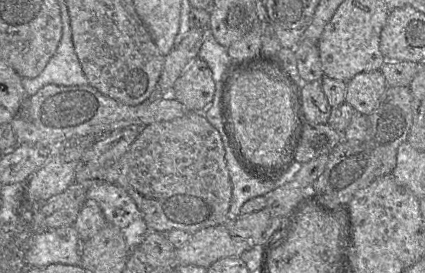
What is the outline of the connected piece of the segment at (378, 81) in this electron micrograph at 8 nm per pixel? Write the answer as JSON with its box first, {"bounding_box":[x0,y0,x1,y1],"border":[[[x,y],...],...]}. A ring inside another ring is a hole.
{"bounding_box":[348,69,389,114],"border":[[[382,69],[362,72],[348,82],[348,102],[354,110],[368,114],[378,106],[389,89]]]}

